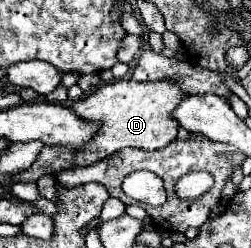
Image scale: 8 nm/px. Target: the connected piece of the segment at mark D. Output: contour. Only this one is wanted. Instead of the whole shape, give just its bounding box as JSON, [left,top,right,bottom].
[16,79,188,181]

